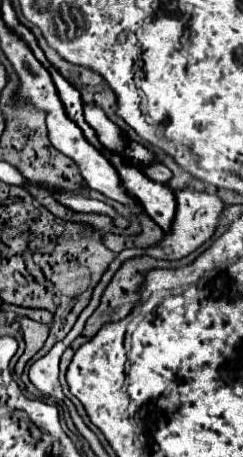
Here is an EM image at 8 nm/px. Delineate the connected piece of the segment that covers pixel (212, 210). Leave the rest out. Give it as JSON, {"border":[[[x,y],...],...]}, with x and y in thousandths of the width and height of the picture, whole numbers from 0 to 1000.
{"border":[[[728,416],[720,420],[728,433],[728,468],[712,481],[712,503],[695,512],[679,512],[679,521],[605,547],[580,547],[580,556],[646,565],[646,569],[737,569],[778,560],[786,551],[802,551],[819,538],[835,538],[893,503],[909,464],[926,460],[918,438],[893,425],[835,425],[835,420],[802,420],[802,416]]]}

